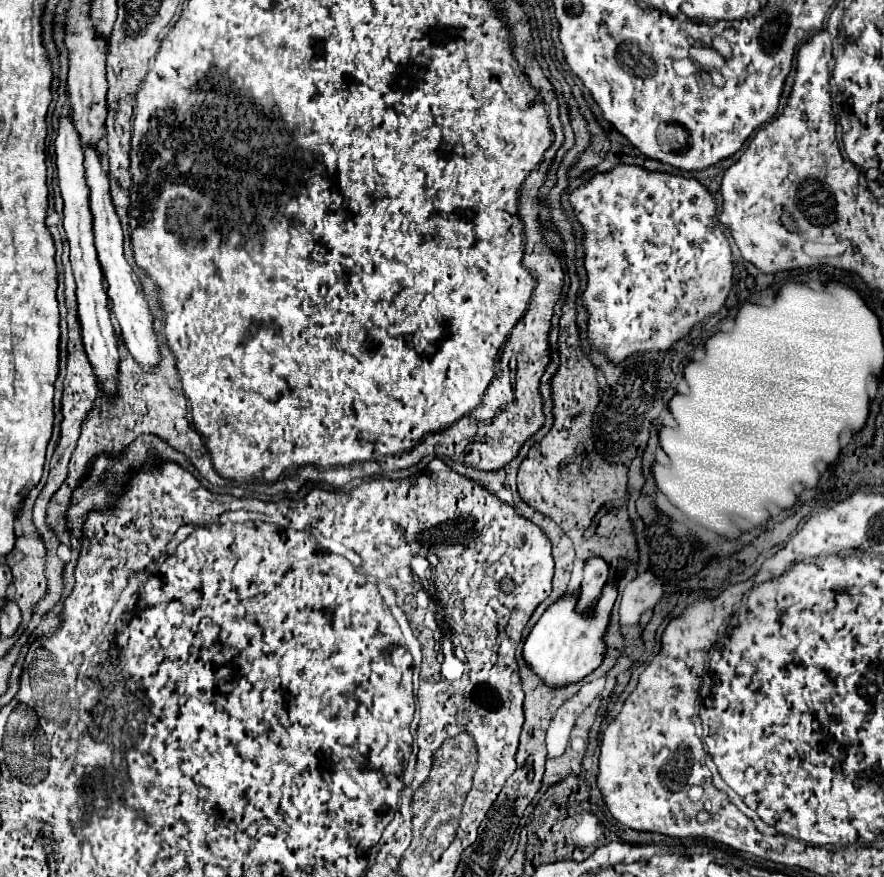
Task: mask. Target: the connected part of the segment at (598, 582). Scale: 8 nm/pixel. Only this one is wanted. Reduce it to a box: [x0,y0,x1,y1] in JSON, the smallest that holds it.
[576,556,608,614]

